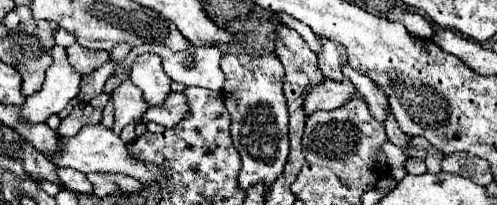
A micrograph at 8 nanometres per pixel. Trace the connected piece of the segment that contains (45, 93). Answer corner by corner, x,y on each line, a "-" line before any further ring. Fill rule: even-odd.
54,45
50,53
52,65
46,71
42,88
38,93
26,97
22,107
18,107
22,123
44,123
50,115
60,113
78,93
82,75
70,67
64,47

